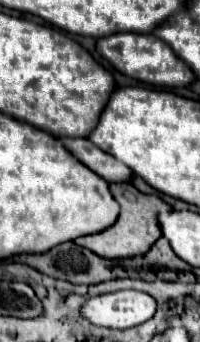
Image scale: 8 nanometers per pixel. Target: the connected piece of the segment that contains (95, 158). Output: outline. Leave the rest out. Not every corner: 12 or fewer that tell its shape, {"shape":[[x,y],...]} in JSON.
{"shape":[[59,138],[107,182],[127,182],[131,170],[87,138]]}

